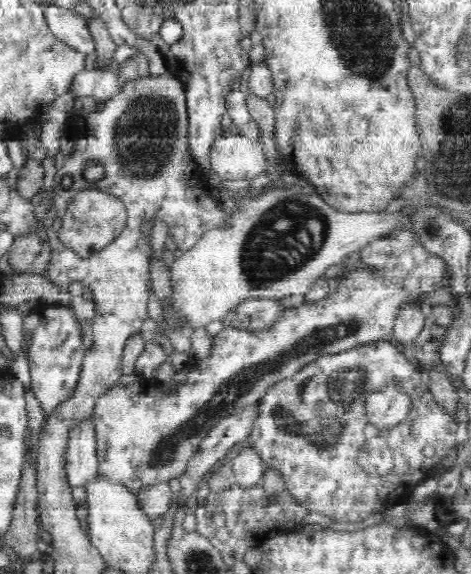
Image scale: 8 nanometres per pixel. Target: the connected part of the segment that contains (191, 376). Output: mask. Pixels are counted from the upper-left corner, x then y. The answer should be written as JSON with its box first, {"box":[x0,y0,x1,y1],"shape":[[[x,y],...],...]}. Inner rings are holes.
{"box":[92,229,450,491],"shape":[[[400,229],[388,237],[373,239],[360,250],[360,261],[369,265],[369,268],[361,272],[346,272],[333,282],[332,292],[322,300],[314,303],[304,301],[296,307],[285,308],[284,313],[266,329],[253,331],[250,328],[226,326],[213,339],[207,358],[188,359],[185,366],[186,380],[178,385],[174,395],[170,393],[156,401],[144,393],[130,395],[130,389],[120,387],[119,383],[103,393],[96,400],[92,413],[97,430],[96,449],[100,474],[134,491],[179,478],[203,437],[220,419],[258,403],[270,386],[292,377],[322,355],[346,351],[357,344],[391,338],[394,320],[404,304],[412,302],[420,306],[421,295],[425,292],[450,289],[449,271],[444,260],[428,251],[412,231]]]}

